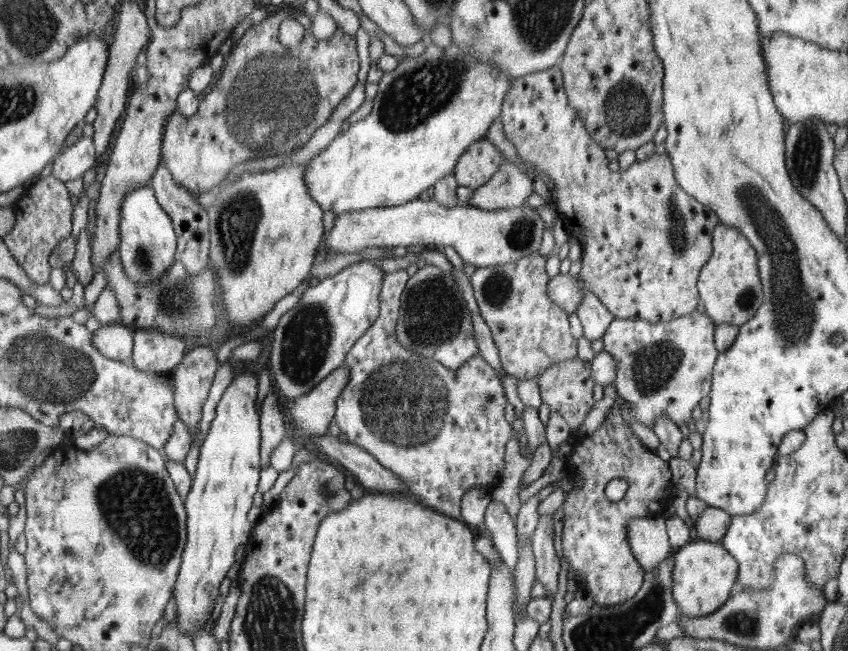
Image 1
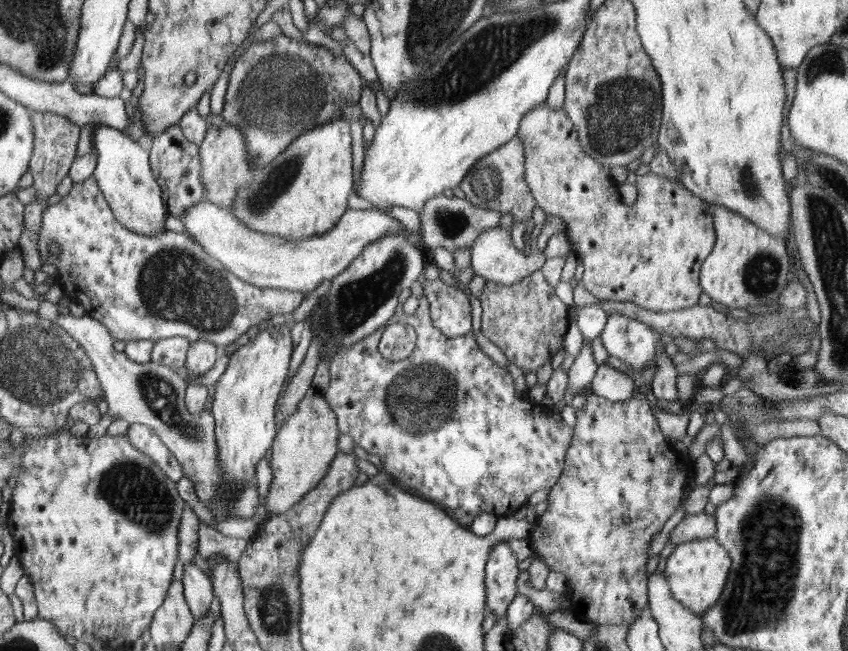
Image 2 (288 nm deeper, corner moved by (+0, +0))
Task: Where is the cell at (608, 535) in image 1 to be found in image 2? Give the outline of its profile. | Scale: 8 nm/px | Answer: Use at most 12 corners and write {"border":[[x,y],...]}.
{"border":[[591,392],[531,552],[591,624],[647,606],[693,472],[647,400]]}

